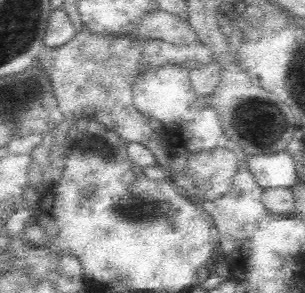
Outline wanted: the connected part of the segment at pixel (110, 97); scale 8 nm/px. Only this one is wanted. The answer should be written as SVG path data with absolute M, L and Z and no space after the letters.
M81 30L66 45L50 49L42 47L38 61L46 71L50 85L52 86L58 109L65 115L67 122L73 120L75 116L90 115L93 111L105 110L112 114L115 128L113 131L123 139L138 141L147 148L150 145L150 136L154 133L154 124L148 116L135 109L133 105L132 87L134 81L144 74L142 67L142 47L143 41L129 36L98 35Z

